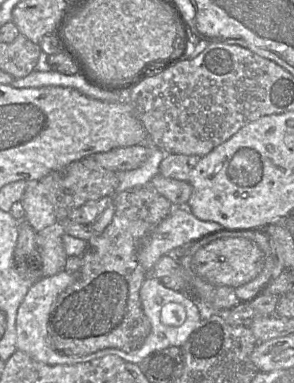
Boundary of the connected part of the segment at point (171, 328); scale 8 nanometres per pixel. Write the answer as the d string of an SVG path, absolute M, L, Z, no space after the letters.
M148 276L140 288L143 311L151 323L151 331L142 347L135 353L125 353L119 349L106 349L109 355L117 355L125 363L139 364L148 355L175 346L181 347L203 318L203 310L190 292L175 291L165 287L158 279Z

